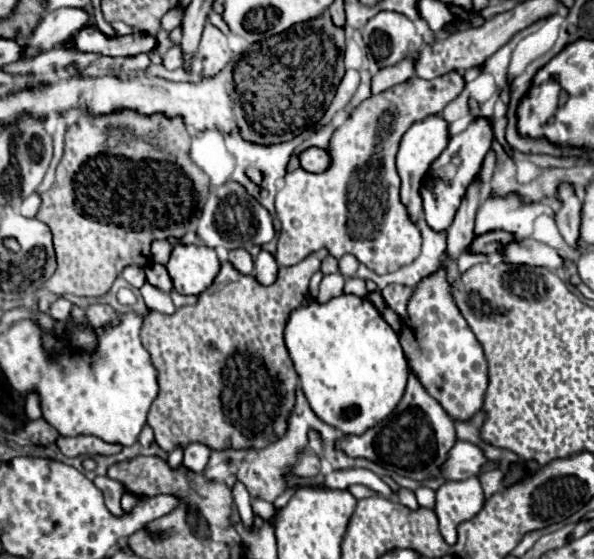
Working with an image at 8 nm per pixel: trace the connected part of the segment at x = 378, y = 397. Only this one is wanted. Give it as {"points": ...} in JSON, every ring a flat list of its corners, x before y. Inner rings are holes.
{"points":[[340,295,326,303,312,299,308,305,302,305,290,313,284,333,286,349,294,361,294,369,300,379,300,387,312,407,312,411,330,427,346,435,362,435,366,429,372,429,378,421,386,419,398,405,404,395,408,365,402,353,398,335,384,321,380,311,366,297]]}

